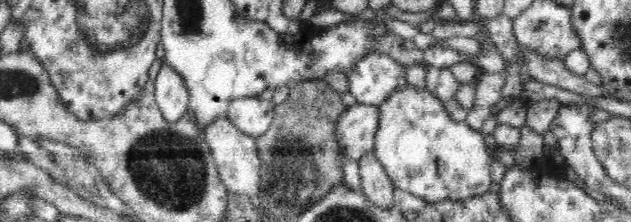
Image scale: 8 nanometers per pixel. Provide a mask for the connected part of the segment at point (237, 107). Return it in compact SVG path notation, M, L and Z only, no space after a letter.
M259 96L233 99L228 105L226 117L243 133L257 137L271 127L274 103Z

